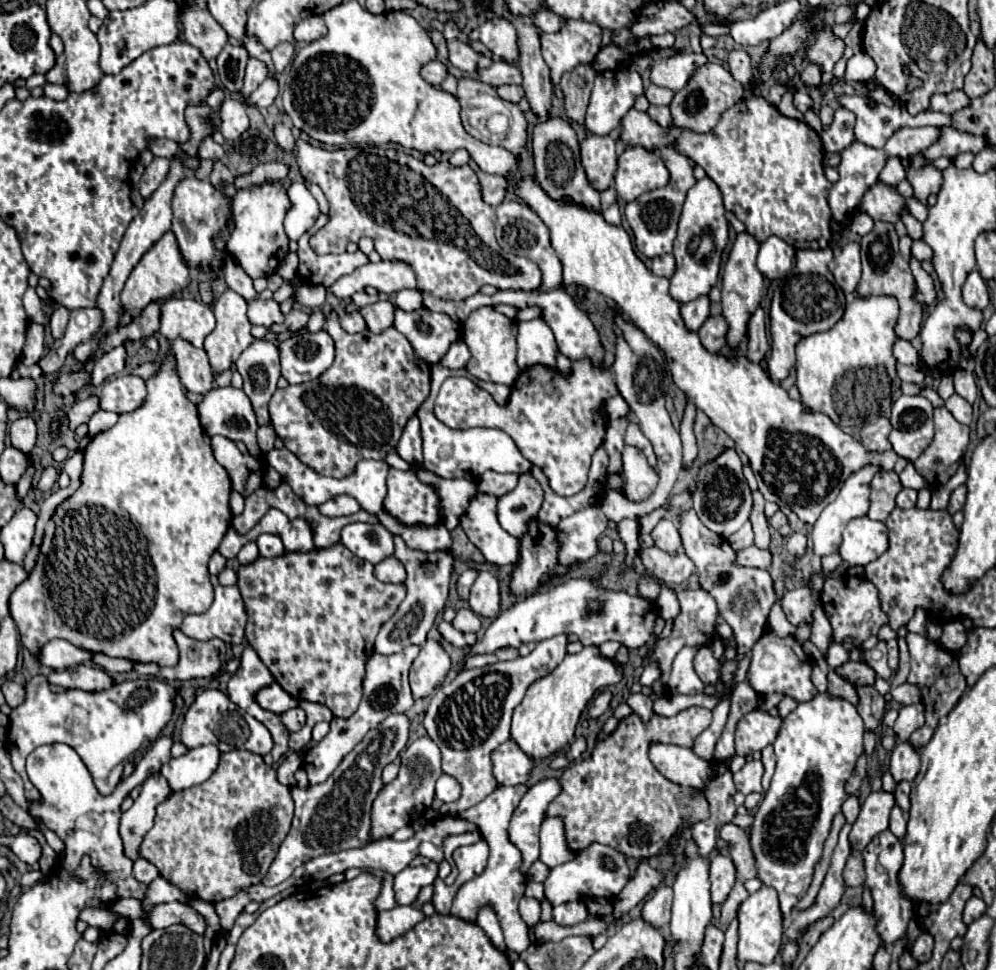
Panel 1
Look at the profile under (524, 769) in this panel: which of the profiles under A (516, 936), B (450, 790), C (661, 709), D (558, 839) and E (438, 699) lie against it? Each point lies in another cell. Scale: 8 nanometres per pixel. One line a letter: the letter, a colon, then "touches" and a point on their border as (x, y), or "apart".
A: touches (511, 785)
B: apart
C: apart
D: apart
E: touches (490, 761)

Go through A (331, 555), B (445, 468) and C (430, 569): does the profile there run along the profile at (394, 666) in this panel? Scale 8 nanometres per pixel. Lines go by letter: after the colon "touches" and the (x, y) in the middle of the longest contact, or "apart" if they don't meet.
A: touches (361, 691)
B: apart
C: touches (396, 652)

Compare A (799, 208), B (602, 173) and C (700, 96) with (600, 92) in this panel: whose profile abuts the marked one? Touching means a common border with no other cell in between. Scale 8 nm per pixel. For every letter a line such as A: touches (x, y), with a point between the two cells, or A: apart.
A: touches (622, 119)
B: touches (601, 135)
C: apart

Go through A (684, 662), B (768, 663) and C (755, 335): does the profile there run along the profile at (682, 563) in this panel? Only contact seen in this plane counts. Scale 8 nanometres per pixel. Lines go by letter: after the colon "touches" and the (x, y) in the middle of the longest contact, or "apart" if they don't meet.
A: apart
B: apart
C: apart

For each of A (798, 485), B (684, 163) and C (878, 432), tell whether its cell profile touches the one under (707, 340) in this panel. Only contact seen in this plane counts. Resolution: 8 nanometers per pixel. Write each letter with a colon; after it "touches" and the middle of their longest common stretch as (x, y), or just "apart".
A: touches (703, 346)
B: apart
C: apart

